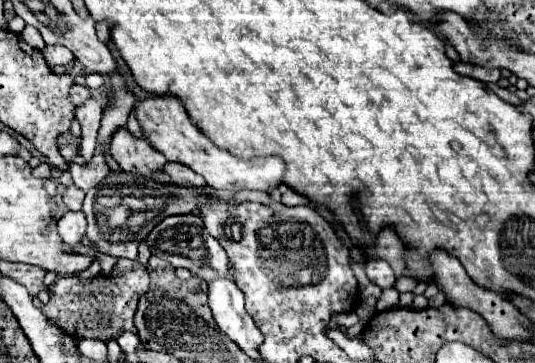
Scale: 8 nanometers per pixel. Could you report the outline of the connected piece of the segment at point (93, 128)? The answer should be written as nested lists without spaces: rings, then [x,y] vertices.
[[[90,98],[88,102],[84,102],[82,106],[76,106],[76,118],[82,126],[82,144],[80,144],[80,156],[88,162],[94,154],[96,148],[96,132],[100,126],[100,118],[102,118],[102,106]]]

